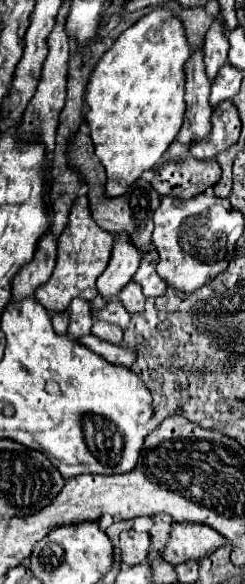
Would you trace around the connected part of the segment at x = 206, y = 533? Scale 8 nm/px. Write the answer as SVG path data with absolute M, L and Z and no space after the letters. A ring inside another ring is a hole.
M173 524L171 538L163 550L163 558L173 566L187 560L203 560L217 548L225 544L225 538L219 532L205 524Z

